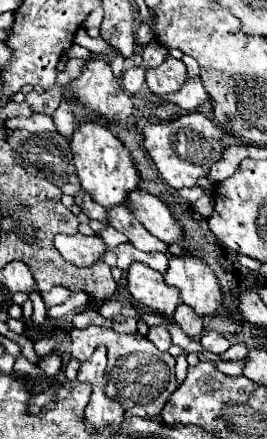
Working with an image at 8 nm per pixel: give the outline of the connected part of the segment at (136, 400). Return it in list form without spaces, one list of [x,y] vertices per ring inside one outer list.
[[[89,326],[85,330],[73,328],[71,332],[73,342],[73,358],[79,362],[89,358],[89,352],[93,352],[99,344],[105,344],[109,354],[109,396],[117,398],[125,410],[133,406],[143,406],[147,410],[147,416],[159,416],[163,406],[167,404],[169,396],[177,388],[175,380],[175,358],[169,352],[159,352],[155,344],[151,344],[145,336],[139,334],[117,334],[111,328],[99,328]]]

